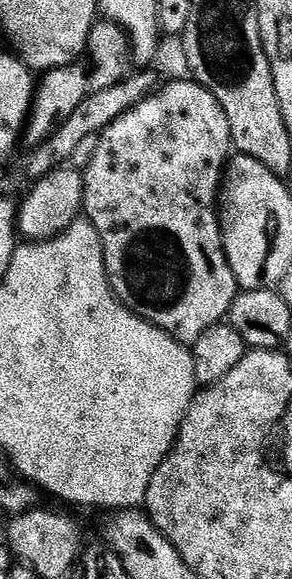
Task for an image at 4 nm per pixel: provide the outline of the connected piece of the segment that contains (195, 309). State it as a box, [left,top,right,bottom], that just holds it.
[82,78,240,345]

